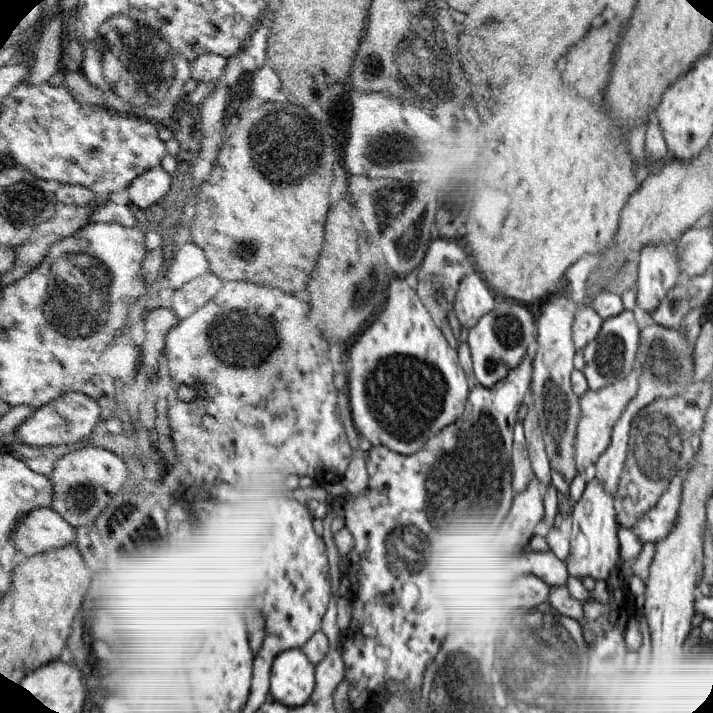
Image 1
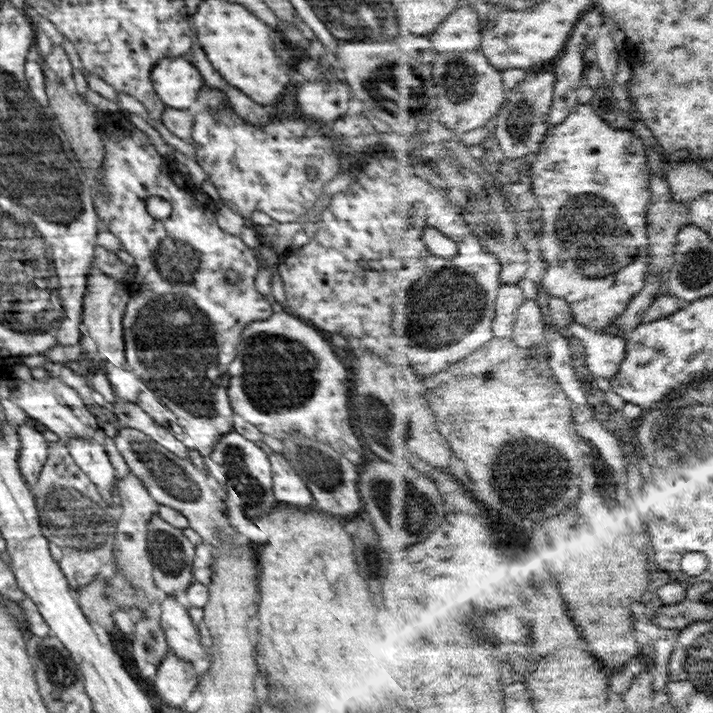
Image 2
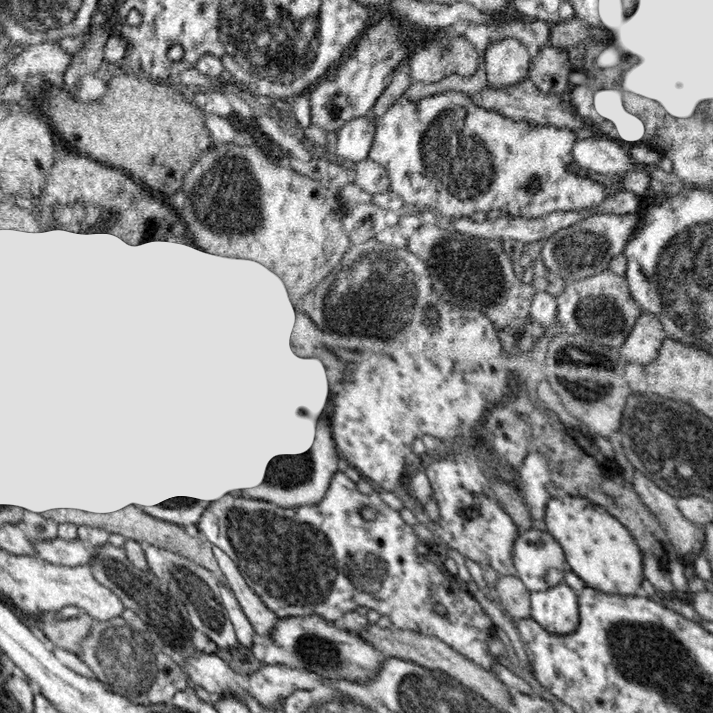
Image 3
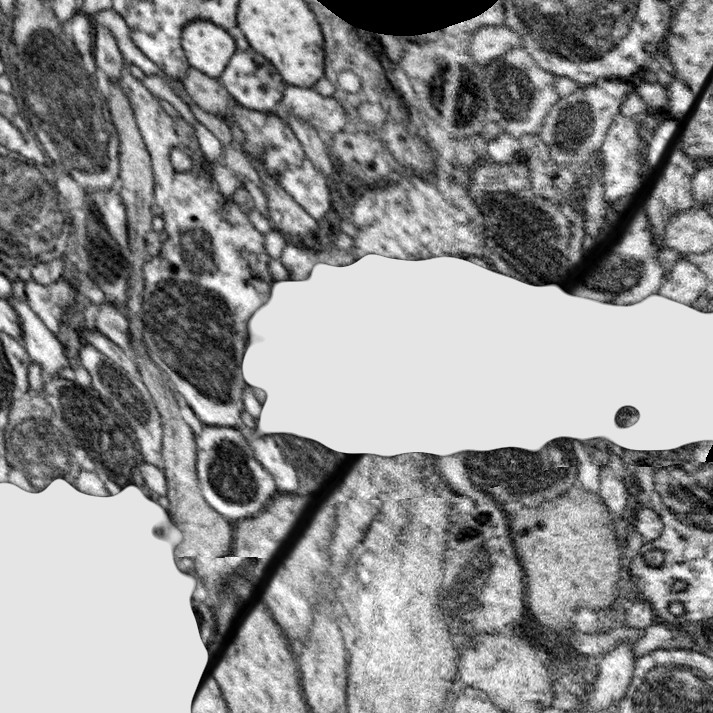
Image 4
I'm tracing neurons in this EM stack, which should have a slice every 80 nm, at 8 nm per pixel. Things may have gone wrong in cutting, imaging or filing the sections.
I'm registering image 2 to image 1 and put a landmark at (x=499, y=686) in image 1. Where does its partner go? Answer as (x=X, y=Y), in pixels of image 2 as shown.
(x=19, y=214)

